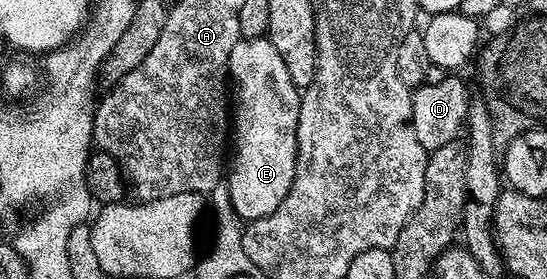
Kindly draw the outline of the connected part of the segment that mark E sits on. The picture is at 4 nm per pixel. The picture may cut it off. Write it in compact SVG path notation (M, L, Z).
M268 37L242 38L235 44L229 57L228 81L235 105L231 110L231 161L227 166L227 181L235 213L250 223L275 212L283 204L283 196L291 192L297 167L302 91L291 80L283 56L279 56Z

